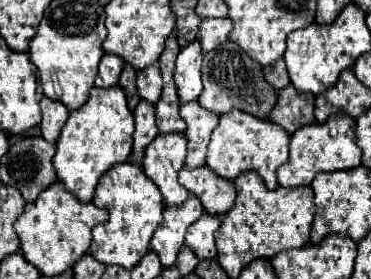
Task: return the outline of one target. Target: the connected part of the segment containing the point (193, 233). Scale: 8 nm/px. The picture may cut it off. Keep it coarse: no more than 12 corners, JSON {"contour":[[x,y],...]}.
{"contour":[[202,216],[188,228],[186,246],[198,260],[216,258],[218,216]]}

